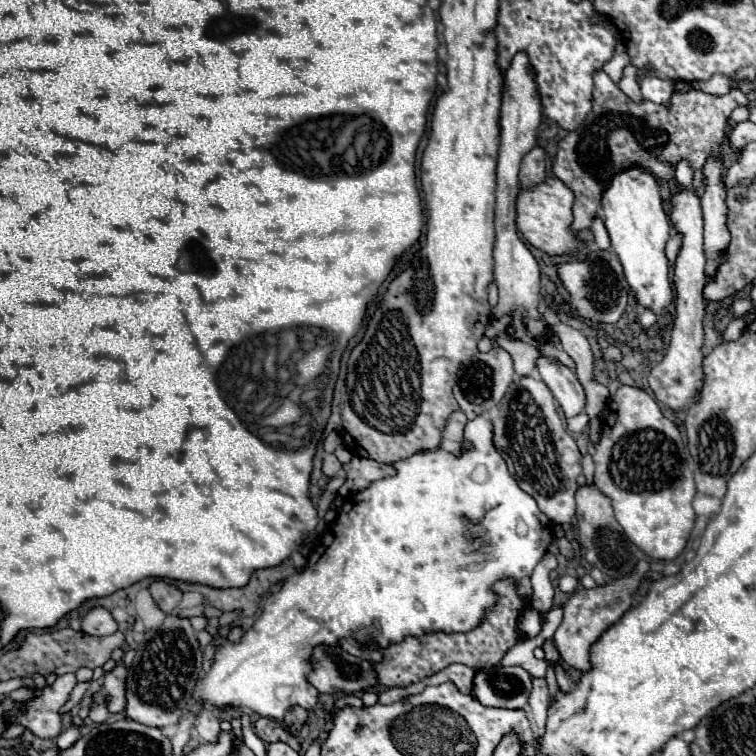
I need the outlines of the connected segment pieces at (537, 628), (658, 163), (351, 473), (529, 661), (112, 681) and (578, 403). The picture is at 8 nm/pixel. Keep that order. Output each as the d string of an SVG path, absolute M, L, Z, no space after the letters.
M527 608L519 622L519 632L526 639L531 639L541 632L541 612L535 608Z
M603 72L593 76L593 110L581 122L581 126L569 132L557 148L553 162L553 174L573 190L573 222L571 230L579 232L591 226L591 218L601 204L601 192L607 188L613 174L631 164L647 168L657 180L673 180L673 164L687 158L695 168L695 188L703 184L701 168L709 154L721 152L721 140L727 132L727 120L735 106L747 106L747 96L739 86L733 86L723 96L711 96L701 90L673 92L671 106L655 104L649 100L633 102L621 88Z
M353 456L347 464L343 464L343 474L345 474L345 484L339 488L339 494L351 496L353 492L367 488L371 482L391 476L393 468L389 464L381 464L371 458Z
M523 640L521 644L515 644L505 658L501 660L501 666L521 666L525 668L531 676L543 678L547 670L547 660L537 660L531 652L531 642L533 640Z
M117 664L111 672L105 674L105 692L109 694L109 712L121 712L125 708L125 676L127 668L125 664Z
M543 354L537 358L537 370L539 370L541 380L549 386L549 390L561 404L567 418L583 412L585 392L577 380L577 376L573 374L573 370L559 364L555 358L543 356Z

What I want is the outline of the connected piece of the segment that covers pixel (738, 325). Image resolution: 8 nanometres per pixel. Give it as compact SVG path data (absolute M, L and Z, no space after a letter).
M735 318L735 320L731 320L731 322L727 324L727 328L725 328L725 332L721 334L723 342L731 342L731 340L737 340L737 338L741 336L743 328L745 328L745 320L743 320L743 318Z

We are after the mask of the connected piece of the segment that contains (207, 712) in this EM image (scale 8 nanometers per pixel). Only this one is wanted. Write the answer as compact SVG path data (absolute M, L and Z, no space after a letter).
M203 706L203 710L197 716L195 728L197 728L197 732L199 732L199 736L203 740L207 740L207 742L215 742L217 740L221 728L219 728L219 718L215 716L211 706Z

